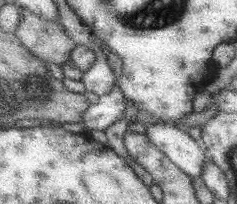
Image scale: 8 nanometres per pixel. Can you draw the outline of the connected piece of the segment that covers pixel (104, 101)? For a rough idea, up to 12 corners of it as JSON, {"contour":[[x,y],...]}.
{"contour":[[118,81],[81,118],[85,129],[105,131],[124,113]]}

